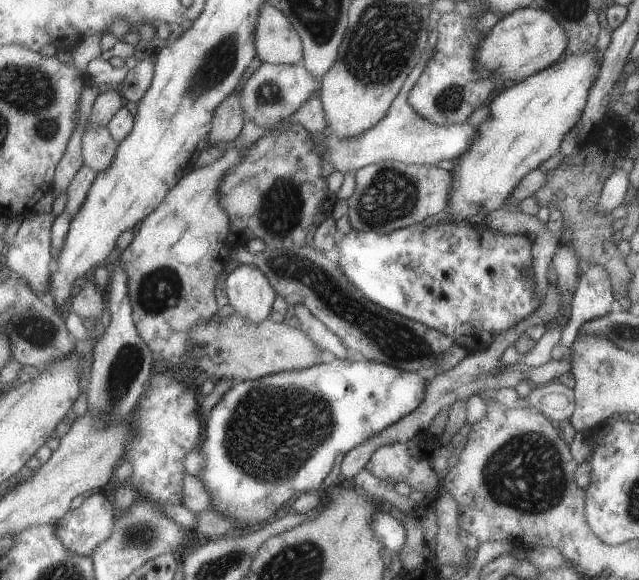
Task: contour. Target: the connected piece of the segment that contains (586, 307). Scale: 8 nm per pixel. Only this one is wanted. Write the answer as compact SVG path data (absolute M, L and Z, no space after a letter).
M602 265L590 266L593 268L579 276L579 287L572 293L571 317L566 322L558 343L565 349L571 348L575 343L584 323L619 310L607 272L595 268Z

